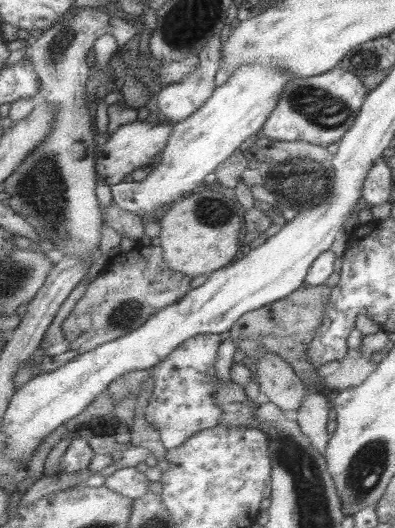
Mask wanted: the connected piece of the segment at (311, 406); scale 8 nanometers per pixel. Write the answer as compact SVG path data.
M309 389L307 396L303 396L301 406L297 408L293 415L301 429L301 433L309 439L309 443L313 445L313 449L317 453L325 451L329 433L325 425L327 425L327 413L331 409L331 404L325 399L325 396L320 395L316 389Z

